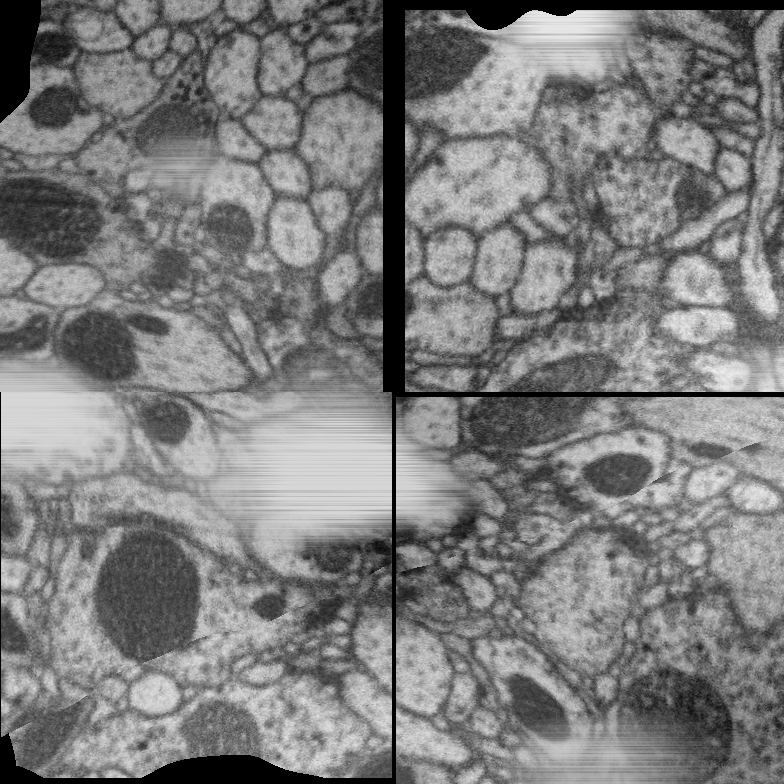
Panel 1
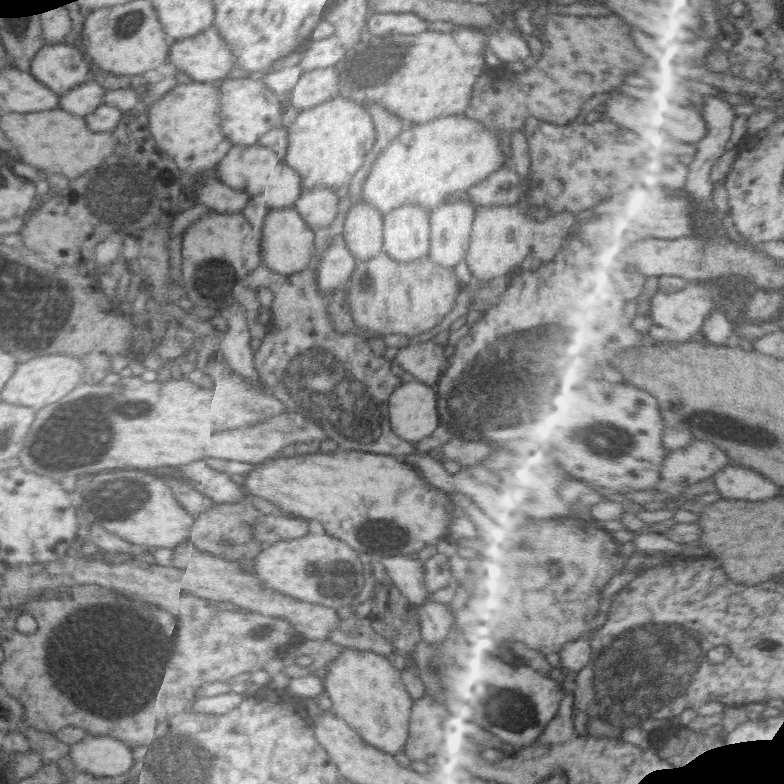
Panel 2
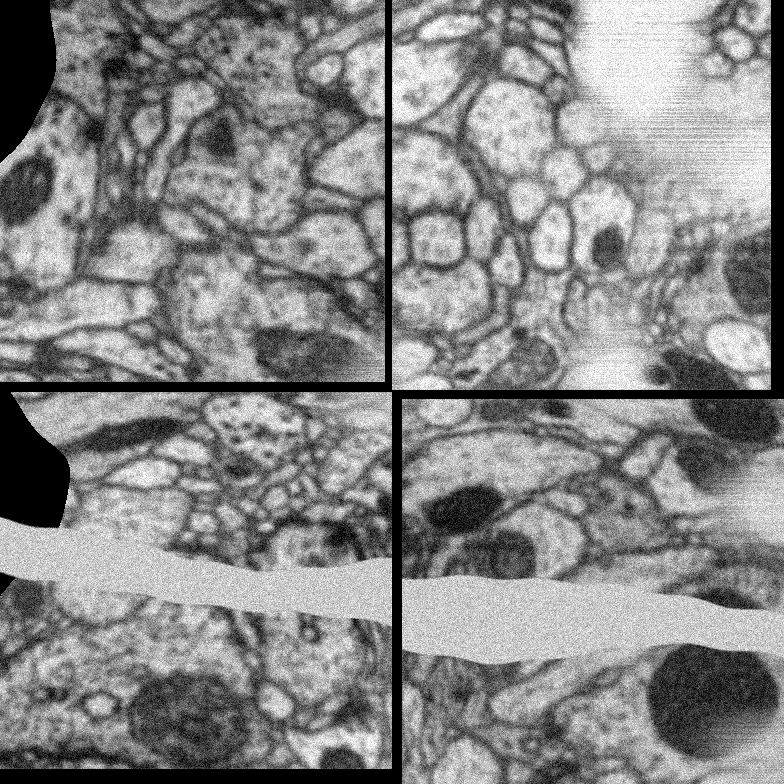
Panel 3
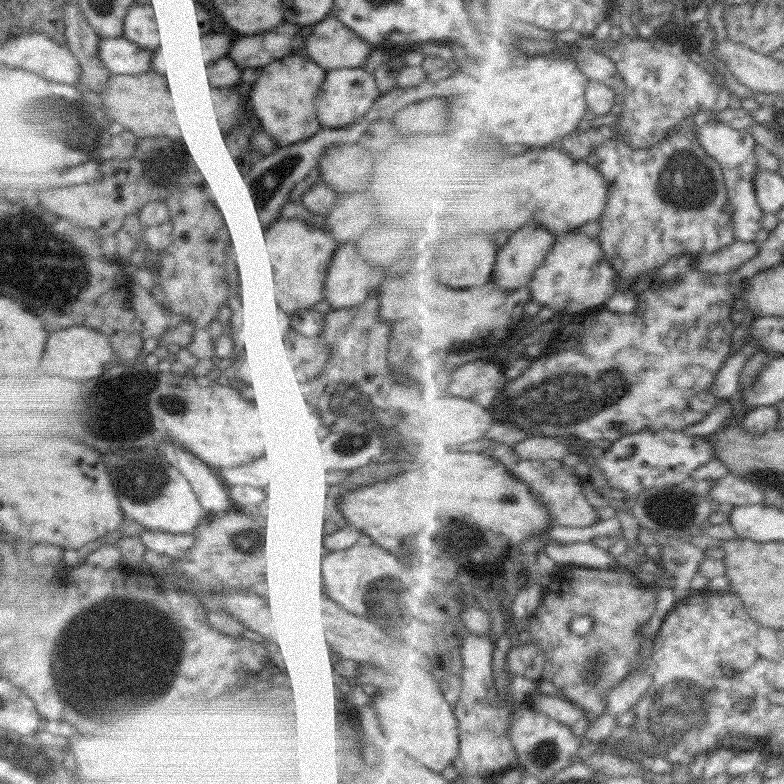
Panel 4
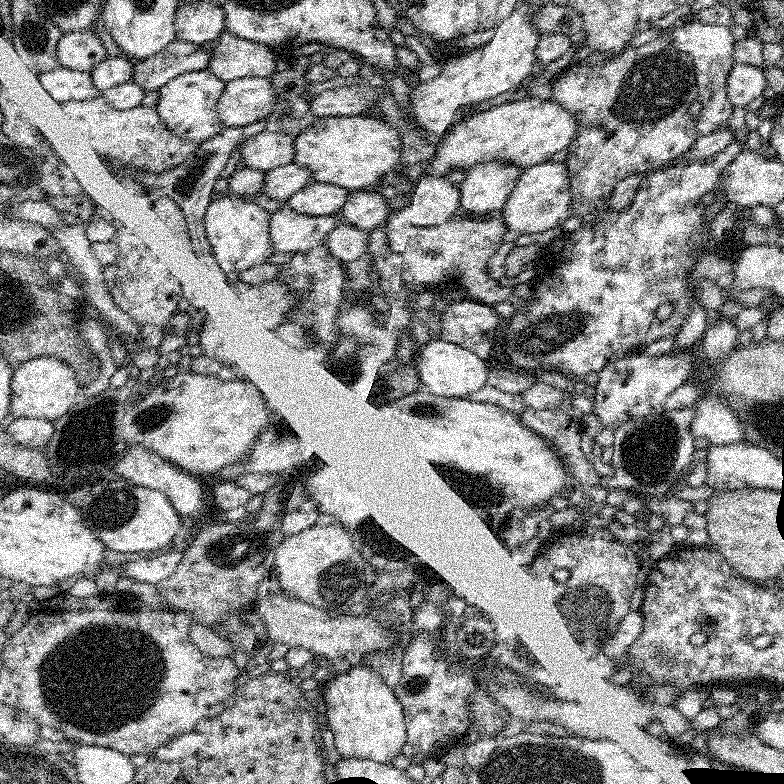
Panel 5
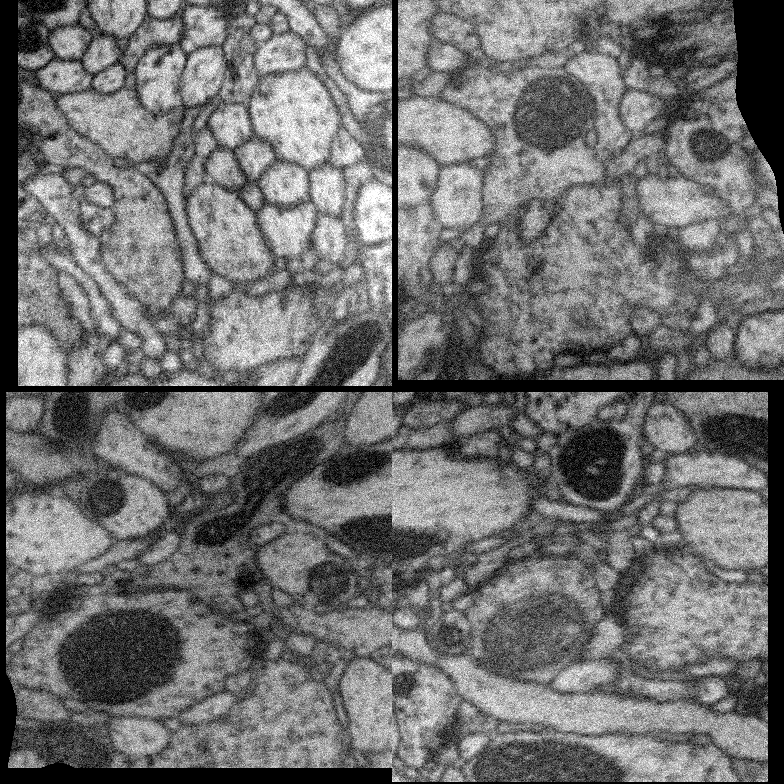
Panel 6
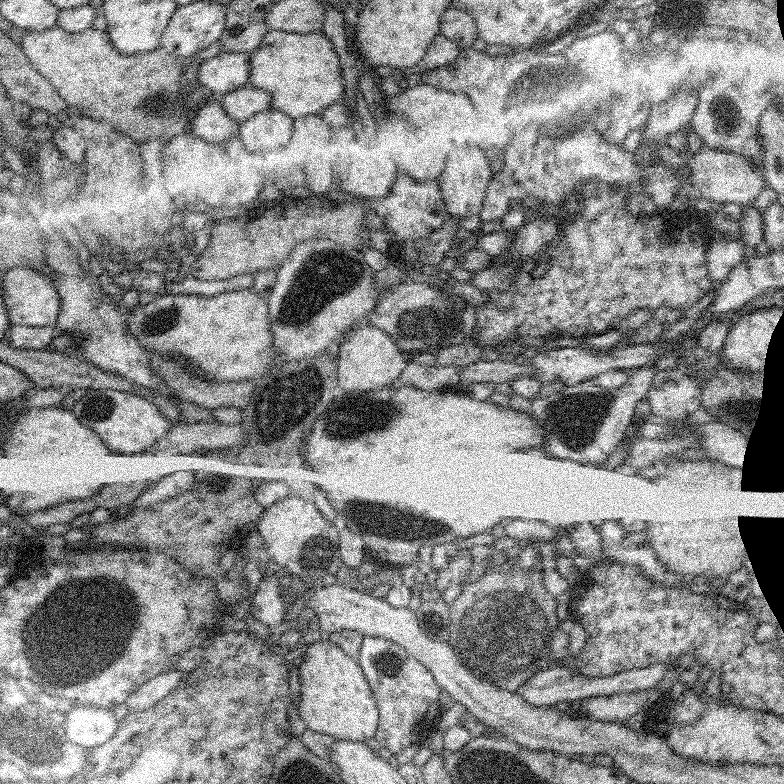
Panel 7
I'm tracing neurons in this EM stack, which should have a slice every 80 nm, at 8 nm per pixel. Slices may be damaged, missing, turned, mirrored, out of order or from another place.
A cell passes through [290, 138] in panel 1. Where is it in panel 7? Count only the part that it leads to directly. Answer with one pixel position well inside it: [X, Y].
[229, 72]

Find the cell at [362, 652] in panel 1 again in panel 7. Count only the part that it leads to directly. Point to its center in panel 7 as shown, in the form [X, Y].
[337, 700]

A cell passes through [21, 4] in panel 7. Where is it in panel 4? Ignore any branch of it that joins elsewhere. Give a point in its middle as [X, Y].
[120, 56]

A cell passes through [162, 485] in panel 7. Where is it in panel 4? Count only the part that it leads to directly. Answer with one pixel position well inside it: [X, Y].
[167, 544]

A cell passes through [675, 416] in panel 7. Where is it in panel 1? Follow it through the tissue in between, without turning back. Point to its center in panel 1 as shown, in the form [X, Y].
[705, 483]

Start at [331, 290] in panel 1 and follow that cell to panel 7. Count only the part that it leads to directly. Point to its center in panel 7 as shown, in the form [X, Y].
[318, 168]

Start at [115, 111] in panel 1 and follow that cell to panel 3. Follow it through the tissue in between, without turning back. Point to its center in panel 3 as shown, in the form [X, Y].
[753, 90]

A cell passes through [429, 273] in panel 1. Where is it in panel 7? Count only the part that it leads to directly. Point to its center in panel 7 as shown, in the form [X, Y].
[368, 171]

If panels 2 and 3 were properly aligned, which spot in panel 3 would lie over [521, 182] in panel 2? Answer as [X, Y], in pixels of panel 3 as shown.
[304, 198]

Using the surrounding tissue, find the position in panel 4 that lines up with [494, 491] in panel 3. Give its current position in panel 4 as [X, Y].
[405, 538]

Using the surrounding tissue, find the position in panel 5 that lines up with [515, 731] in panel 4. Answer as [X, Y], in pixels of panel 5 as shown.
[456, 705]

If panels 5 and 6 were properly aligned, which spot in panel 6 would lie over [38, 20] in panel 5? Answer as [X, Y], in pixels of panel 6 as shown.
[24, 16]

